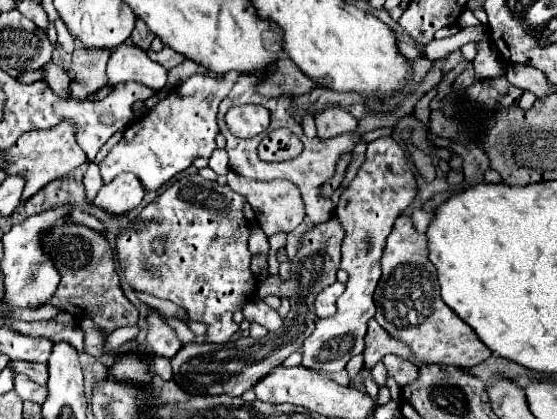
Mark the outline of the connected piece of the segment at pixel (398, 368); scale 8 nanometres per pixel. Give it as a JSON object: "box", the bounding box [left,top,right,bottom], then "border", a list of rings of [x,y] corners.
{"box":[382,355,418,387],"border":[[[386,355],[382,361],[384,361],[384,365],[386,365],[388,375],[394,377],[400,387],[410,385],[412,381],[416,381],[416,377],[418,377],[418,367],[412,365],[410,361],[404,361],[404,359],[396,357],[396,355]]]}

